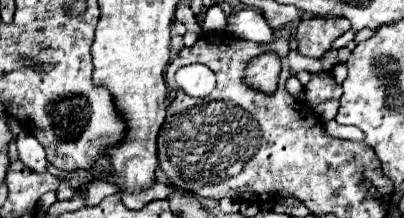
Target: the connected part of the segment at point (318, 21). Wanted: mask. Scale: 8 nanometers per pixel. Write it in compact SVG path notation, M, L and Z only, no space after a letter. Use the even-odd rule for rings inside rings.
M304 18L296 30L296 38L300 42L298 54L310 56L310 58L322 58L332 48L332 42L348 30L350 30L350 24L344 18Z

